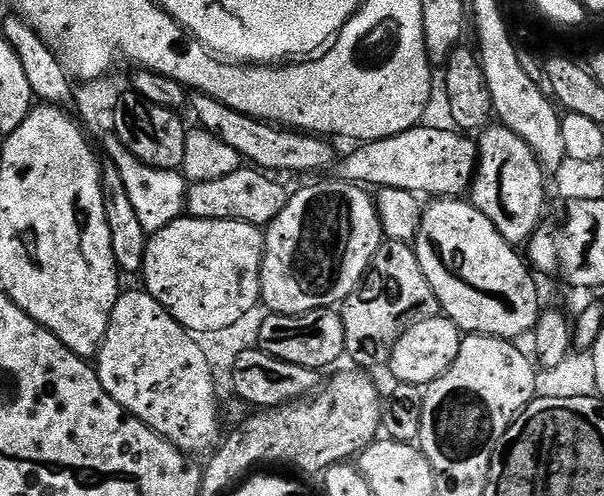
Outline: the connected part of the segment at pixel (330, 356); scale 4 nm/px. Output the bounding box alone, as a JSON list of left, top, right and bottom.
[258,308,347,371]

